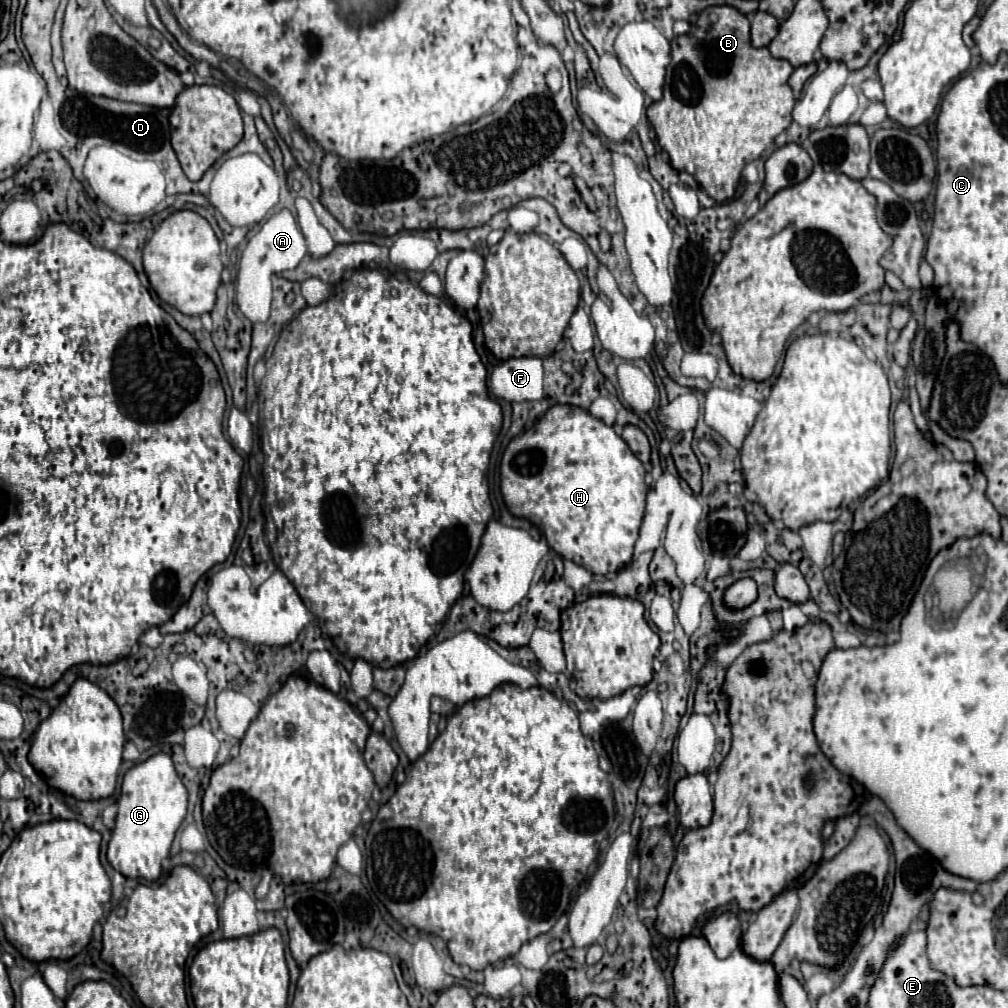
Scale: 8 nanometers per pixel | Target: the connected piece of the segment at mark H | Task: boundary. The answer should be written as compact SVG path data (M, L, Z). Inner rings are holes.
M569 404L551 406L527 432L515 436L501 460L501 494L519 518L531 520L545 534L549 546L563 558L585 566L591 574L615 574L631 562L635 540L645 512L645 468L627 442L587 410Z

